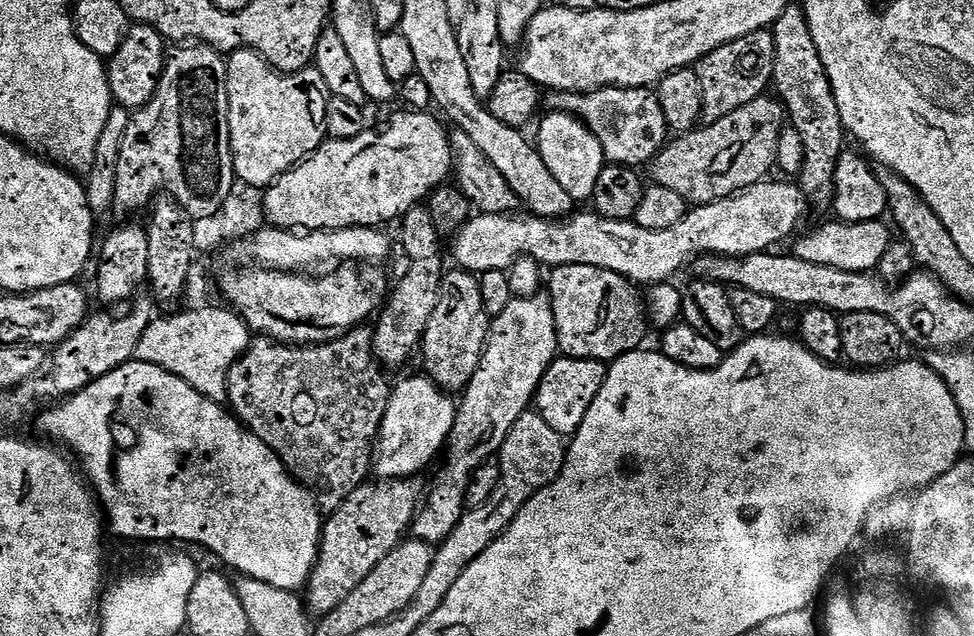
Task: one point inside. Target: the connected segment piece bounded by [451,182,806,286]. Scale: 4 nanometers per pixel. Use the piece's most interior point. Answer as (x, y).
(753, 221)

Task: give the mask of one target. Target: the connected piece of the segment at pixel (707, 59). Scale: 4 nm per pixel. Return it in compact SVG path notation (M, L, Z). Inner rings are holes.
M771 31L746 34L746 38L723 44L710 55L702 57L694 70L702 88L701 117L713 124L718 122L718 118L726 118L726 114L734 114L738 106L746 106L746 102L754 102L769 91L774 74L774 38Z

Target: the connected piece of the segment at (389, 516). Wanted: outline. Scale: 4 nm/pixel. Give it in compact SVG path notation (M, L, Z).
M376 478L365 482L354 490L354 494L350 494L350 498L346 498L346 502L342 502L342 506L338 506L336 512L323 521L320 550L316 554L316 564L308 575L306 591L302 596L311 615L313 612L314 617L321 618L330 614L350 594L354 594L358 586L362 586L362 582L372 573L374 566L386 558L386 554L400 547L409 535L426 492L425 485L420 485L420 482L416 478Z

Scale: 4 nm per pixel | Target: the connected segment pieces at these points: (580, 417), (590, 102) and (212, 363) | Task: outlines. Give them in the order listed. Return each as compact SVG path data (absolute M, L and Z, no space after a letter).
M561 355L552 361L552 365L540 379L534 401L535 412L546 418L548 425L558 430L560 436L565 438L575 436L586 418L586 410L594 406L594 398L598 398L598 390L602 390L607 373L608 364L605 361Z
M600 88L597 92L552 92L547 97L552 112L565 112L579 117L589 128L604 151L608 164L647 165L664 147L670 136L660 99L648 88Z
M192 306L189 312L180 312L177 316L168 316L165 320L153 319L150 326L146 326L146 334L138 338L135 359L150 362L178 379L185 380L198 394L208 396L220 402L228 395L228 375L234 362L240 359L248 350L250 343L250 329L241 316L237 316L231 308L208 308L209 306Z

